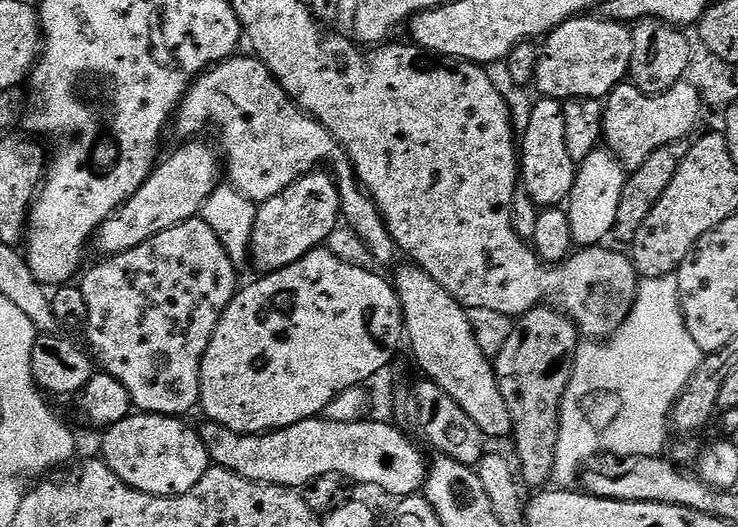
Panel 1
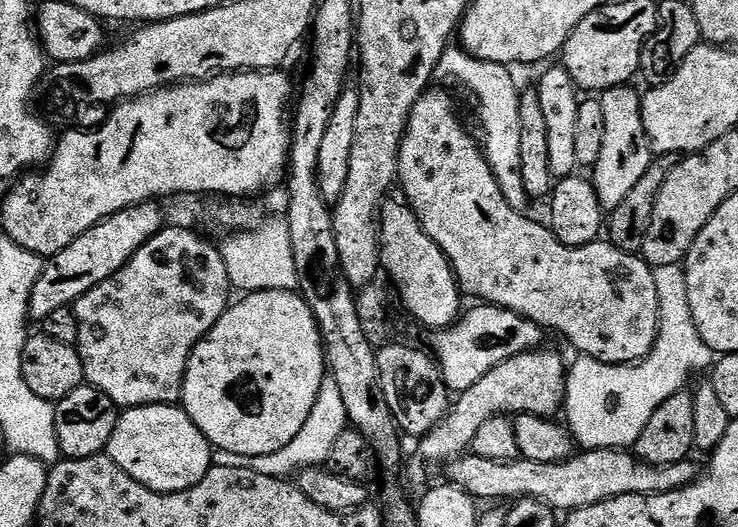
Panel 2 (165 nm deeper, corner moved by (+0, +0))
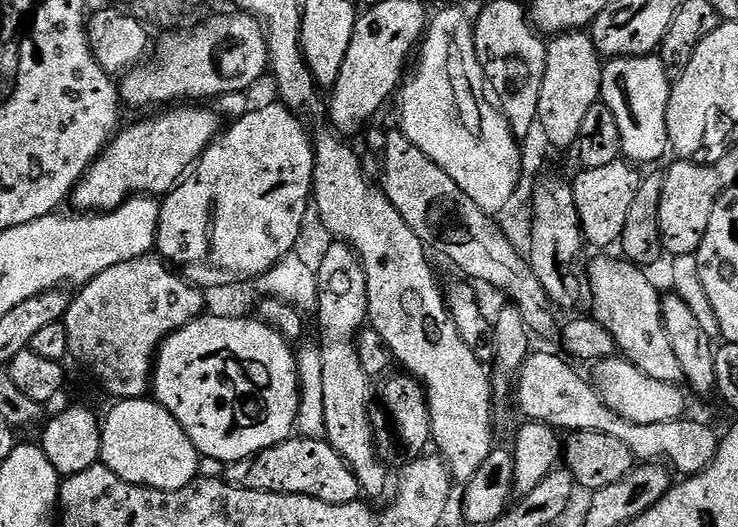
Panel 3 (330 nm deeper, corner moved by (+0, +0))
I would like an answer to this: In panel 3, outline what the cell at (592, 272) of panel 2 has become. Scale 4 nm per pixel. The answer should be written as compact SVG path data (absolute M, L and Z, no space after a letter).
M623 258L596 260L586 268L586 284L592 287L591 315L600 323L615 342L619 355L634 365L643 376L658 382L679 385L683 381L682 366L666 338L662 308L661 289L652 285L645 269L629 264Z

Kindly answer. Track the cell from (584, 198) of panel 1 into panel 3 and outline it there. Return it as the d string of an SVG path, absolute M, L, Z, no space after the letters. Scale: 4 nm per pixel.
M659 55L617 56L609 59L602 67L600 100L614 114L618 122L620 151L623 159L633 165L652 164L664 155L669 155L670 145L666 130L666 110L670 102L673 81Z

